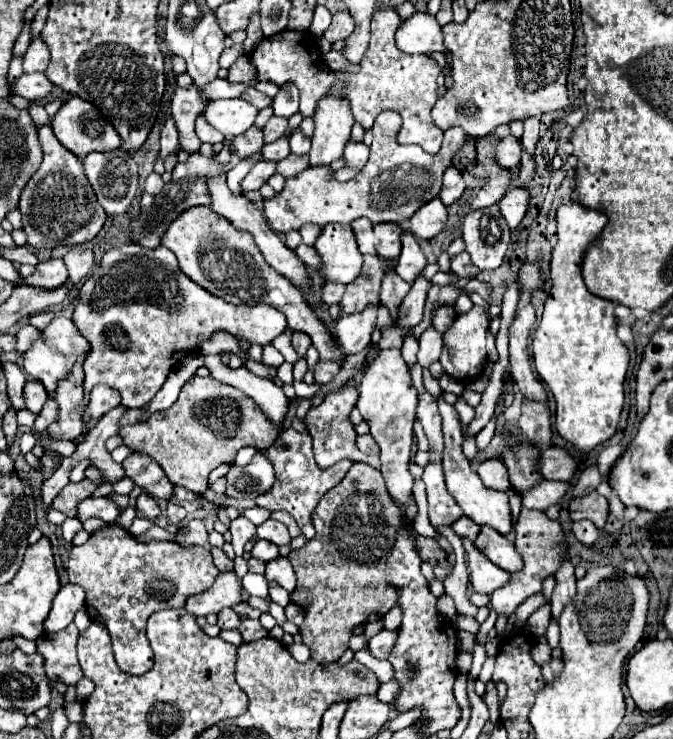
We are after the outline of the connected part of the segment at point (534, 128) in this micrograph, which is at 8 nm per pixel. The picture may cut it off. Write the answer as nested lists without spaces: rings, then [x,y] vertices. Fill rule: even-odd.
[[[526,118],[524,120],[524,136],[522,136],[522,144],[526,146],[526,150],[530,154],[534,154],[536,142],[538,142],[538,128],[540,128],[540,118]]]

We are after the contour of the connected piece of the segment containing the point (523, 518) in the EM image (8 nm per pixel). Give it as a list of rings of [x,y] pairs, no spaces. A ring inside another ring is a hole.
[[[522,508],[518,522],[514,524],[514,532],[516,532],[516,550],[524,560],[524,568],[520,572],[510,574],[510,580],[506,586],[494,590],[492,594],[492,610],[496,610],[496,614],[502,616],[510,616],[514,614],[514,610],[518,608],[518,604],[522,604],[526,598],[542,592],[542,582],[552,576],[562,560],[562,552],[566,552],[566,540],[564,540],[564,532],[558,520],[550,520],[542,510],[526,510]]]

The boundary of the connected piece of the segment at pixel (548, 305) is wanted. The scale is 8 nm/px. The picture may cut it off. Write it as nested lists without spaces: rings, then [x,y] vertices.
[[[578,202],[562,204],[556,210],[558,244],[556,244],[556,248],[552,252],[552,260],[550,260],[552,286],[550,286],[548,298],[544,302],[542,320],[532,338],[534,366],[556,400],[556,430],[566,442],[570,442],[582,454],[588,454],[598,444],[606,442],[608,438],[612,438],[616,434],[620,412],[624,408],[624,378],[626,378],[626,370],[628,370],[628,362],[630,362],[628,348],[616,336],[614,304],[606,298],[598,298],[592,292],[588,292],[588,288],[580,276],[582,254],[594,242],[594,238],[598,238],[598,234],[606,226],[606,222],[608,222],[606,214],[584,208]]]

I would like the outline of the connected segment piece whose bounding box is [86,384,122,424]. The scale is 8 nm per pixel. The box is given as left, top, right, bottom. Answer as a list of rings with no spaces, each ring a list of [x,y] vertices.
[[[98,384],[92,388],[90,392],[90,408],[88,408],[88,424],[92,424],[94,420],[98,420],[102,416],[102,412],[108,412],[110,408],[114,408],[114,404],[120,404],[120,396],[118,392],[114,392],[112,388],[106,388],[106,384]]]

